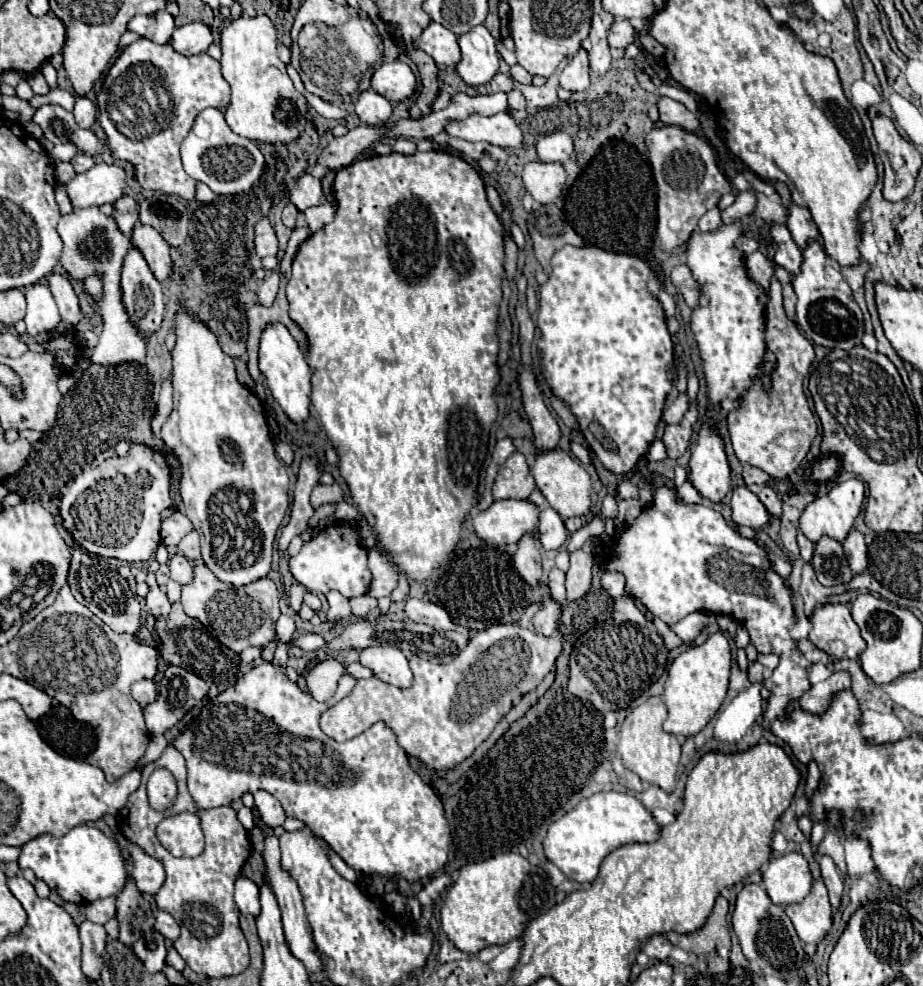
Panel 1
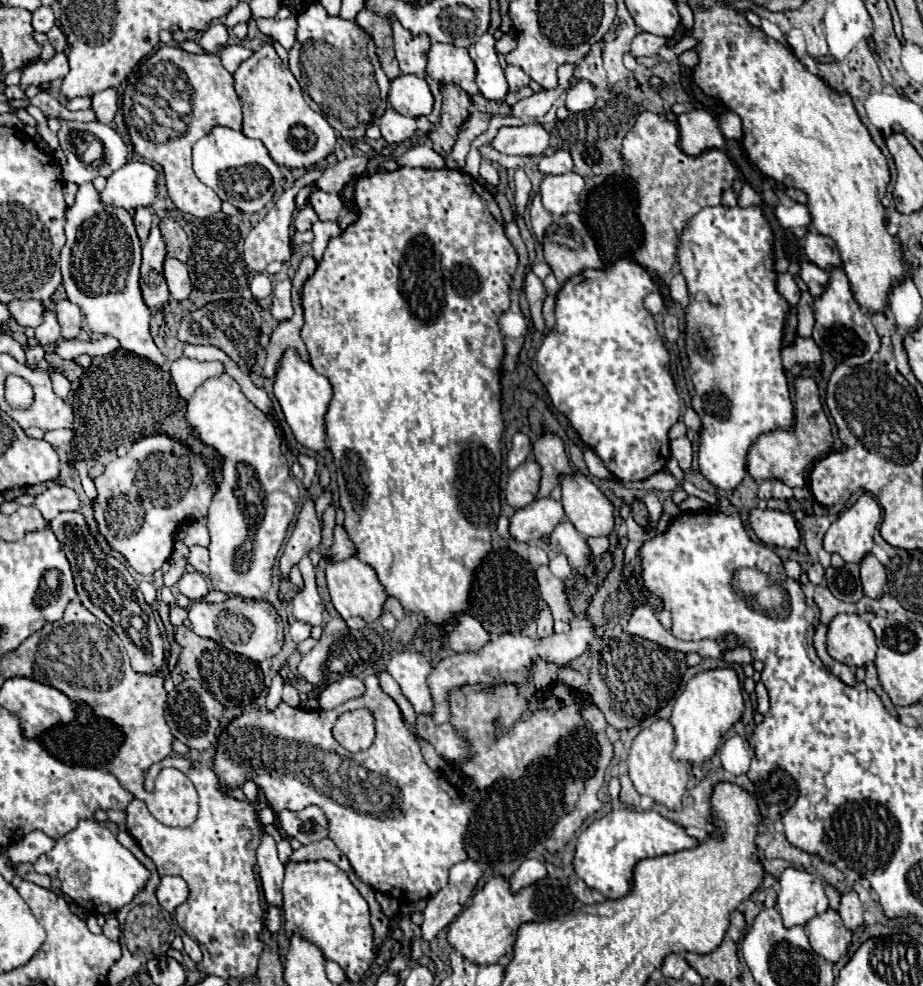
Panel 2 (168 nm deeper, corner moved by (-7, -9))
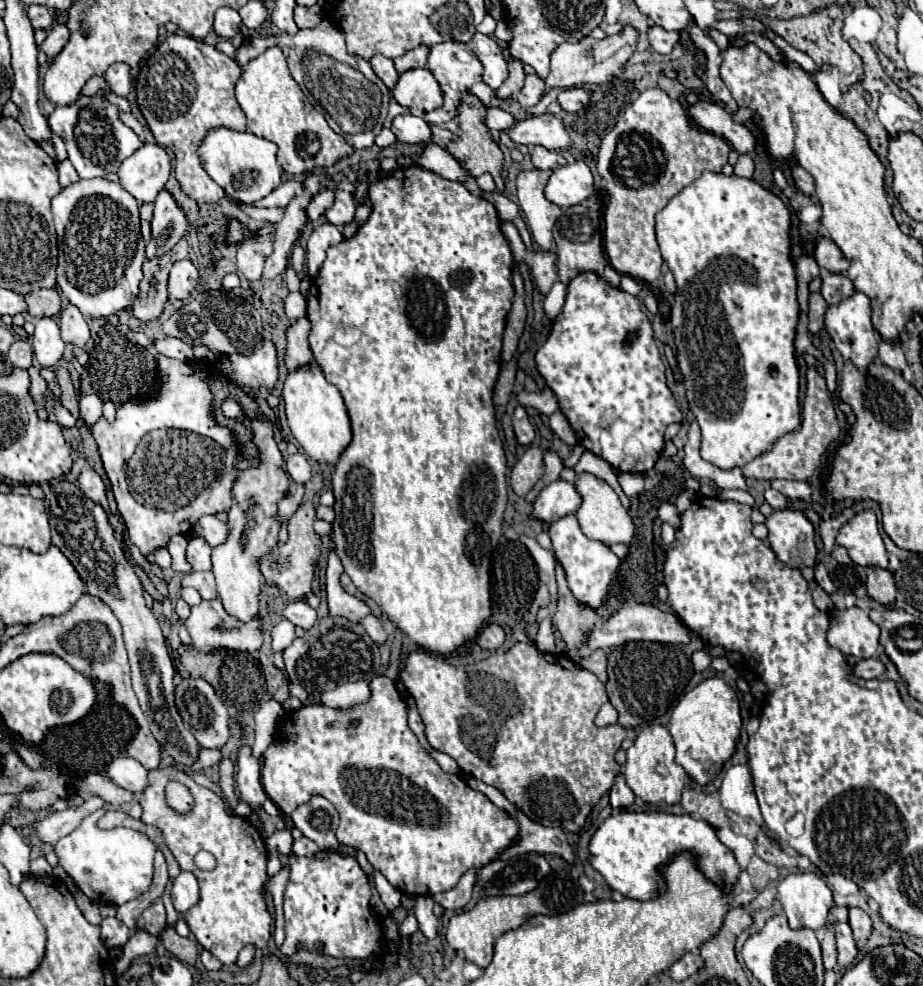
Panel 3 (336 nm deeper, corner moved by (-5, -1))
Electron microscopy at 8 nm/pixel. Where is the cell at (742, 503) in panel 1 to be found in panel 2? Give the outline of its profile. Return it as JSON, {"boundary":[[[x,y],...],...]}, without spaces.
{"boundary":[[[753,509],[749,521],[755,535],[769,547],[775,545],[785,549],[797,549],[801,543],[801,533],[791,513],[773,509]]]}

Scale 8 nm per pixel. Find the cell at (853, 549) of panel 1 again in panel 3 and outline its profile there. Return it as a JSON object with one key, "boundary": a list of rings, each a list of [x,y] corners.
{"boundary":[[[869,565],[869,567],[865,567],[865,573],[867,573],[865,585],[867,585],[869,597],[883,605],[893,603],[895,601],[895,581],[893,581],[891,571],[887,571],[883,567]]]}

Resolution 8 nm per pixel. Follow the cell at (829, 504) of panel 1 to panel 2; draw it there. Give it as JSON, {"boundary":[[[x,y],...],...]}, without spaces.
{"boundary":[[[861,495],[827,531],[823,547],[829,553],[839,553],[849,563],[861,563],[873,549],[873,533],[881,521],[881,507],[871,495]]]}

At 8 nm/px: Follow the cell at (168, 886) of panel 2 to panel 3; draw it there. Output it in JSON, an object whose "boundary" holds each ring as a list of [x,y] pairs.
{"boundary":[[[181,871],[171,887],[171,901],[173,907],[183,913],[189,907],[193,907],[199,899],[199,885],[197,885],[197,877],[191,871]]]}

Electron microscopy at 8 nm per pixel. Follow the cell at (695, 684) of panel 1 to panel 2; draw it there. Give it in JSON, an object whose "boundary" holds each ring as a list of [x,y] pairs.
{"boundary":[[[729,667],[723,669],[713,669],[713,671],[703,671],[695,675],[685,691],[677,697],[673,715],[671,715],[671,725],[675,729],[675,749],[673,757],[679,761],[687,761],[691,765],[699,765],[703,761],[709,761],[715,753],[717,747],[723,739],[723,735],[741,721],[743,717],[743,695],[741,695],[741,685],[737,679],[737,673]]]}

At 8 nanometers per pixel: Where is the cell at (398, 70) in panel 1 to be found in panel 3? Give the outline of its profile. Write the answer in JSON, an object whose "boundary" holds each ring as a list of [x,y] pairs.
{"boundary":[[[409,69],[401,73],[391,93],[401,107],[417,111],[433,111],[443,103],[441,87],[429,69]]]}

